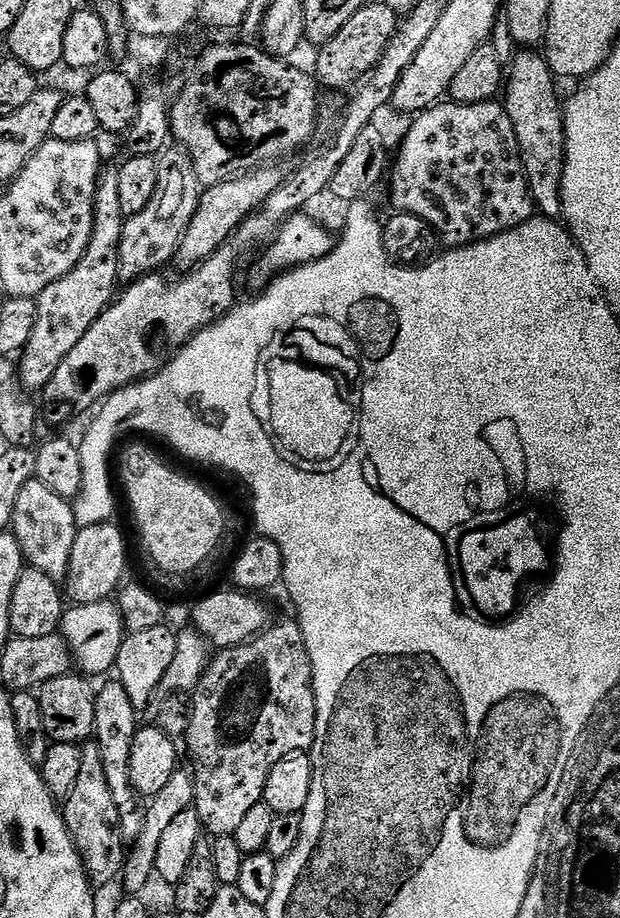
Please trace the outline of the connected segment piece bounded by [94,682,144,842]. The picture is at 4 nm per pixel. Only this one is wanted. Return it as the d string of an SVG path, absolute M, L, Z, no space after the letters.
M112 682L96 694L96 731L94 739L100 748L102 770L106 770L106 782L110 785L110 794L114 798L114 806L118 806L120 815L120 831L125 841L136 841L139 828L143 824L141 797L132 789L128 763L130 762L130 746L136 737L138 727L138 710L130 702L126 690L118 682Z

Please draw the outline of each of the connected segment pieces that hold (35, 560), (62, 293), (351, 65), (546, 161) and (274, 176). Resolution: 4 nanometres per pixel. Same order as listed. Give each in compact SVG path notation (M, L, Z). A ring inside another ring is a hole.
M38 479L26 482L26 486L22 486L21 492L18 493L18 503L14 506L14 518L10 529L21 550L24 551L24 559L31 567L42 570L42 574L46 574L50 579L57 582L67 581L68 567L70 566L70 550L76 541L76 509L69 501L63 500L58 494L54 494L54 490L50 490L50 486L42 486L42 482Z
M96 188L94 194L94 230L90 234L90 244L86 254L82 254L82 258L78 258L78 266L74 266L74 270L70 270L70 274L58 278L58 282L50 282L50 286L46 286L46 290L42 290L42 294L35 297L38 322L34 322L34 334L30 334L30 342L26 342L24 351L18 357L19 383L25 389L44 390L46 388L66 354L70 353L70 350L82 340L86 330L94 325L95 320L106 311L108 305L117 295L118 287L116 288L116 284L121 283L118 274L118 246L122 242L124 221L125 214L118 199L118 188Z
M372 2L362 5L354 14L354 18L350 18L350 22L346 22L346 26L342 26L342 30L334 34L334 38L330 38L330 42L319 45L317 52L320 53L316 56L316 72L314 71L317 85L321 89L347 88L347 90L357 85L382 58L391 36L396 32L397 23L398 13L396 14L390 5Z
M520 50L512 60L512 68L506 72L506 87L502 92L502 103L507 112L516 141L520 147L520 161L524 167L524 178L528 183L528 193L532 196L535 211L544 218L556 218L560 211L560 186L564 173L564 110L562 100L556 97L556 84L552 71L548 69L548 61L543 55L532 50Z
M265 166L221 184L215 184L212 188L204 188L200 193L200 201L196 204L194 218L190 218L190 226L186 226L184 236L180 239L174 261L175 267L180 267L180 270L191 270L206 262L219 247L227 243L230 235L249 215L284 184L285 179L286 172L283 172L280 166Z

